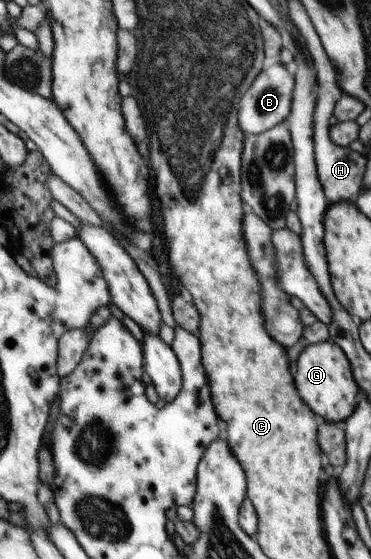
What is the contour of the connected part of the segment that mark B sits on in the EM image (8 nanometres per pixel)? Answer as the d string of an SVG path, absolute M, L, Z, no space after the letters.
M281 62L273 63L259 72L255 81L249 85L247 97L243 97L243 105L239 105L239 123L244 135L254 136L257 133L263 133L274 125L281 123L290 113L291 99L294 91L294 76Z

